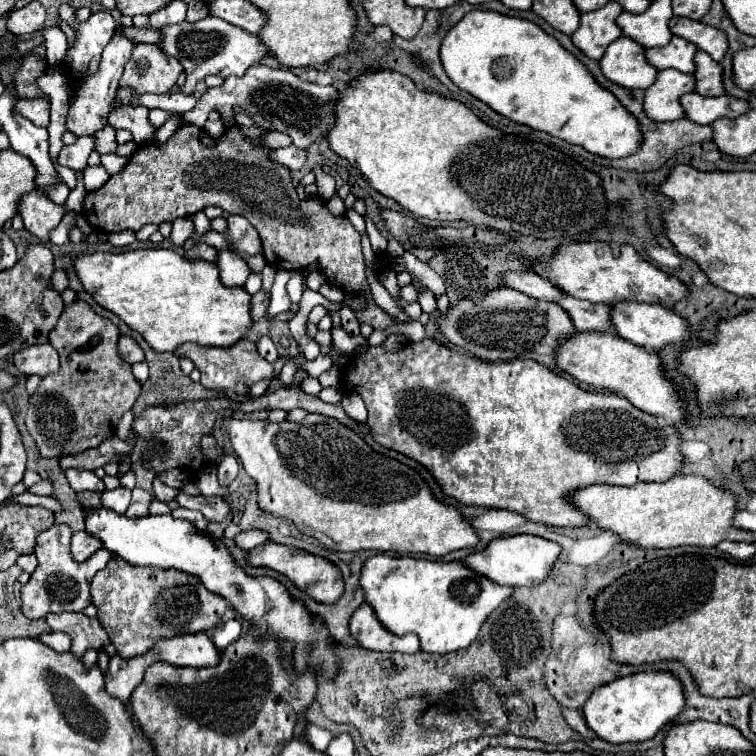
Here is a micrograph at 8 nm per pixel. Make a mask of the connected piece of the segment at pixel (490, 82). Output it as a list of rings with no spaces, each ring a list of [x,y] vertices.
[[[470,11],[444,37],[440,45],[440,61],[454,85],[484,101],[496,113],[572,145],[580,145],[594,155],[620,159],[632,153],[632,149],[636,149],[636,141],[640,141],[636,119],[620,105],[620,101],[616,101],[606,89],[600,89],[582,63],[532,21],[500,15],[496,11]]]

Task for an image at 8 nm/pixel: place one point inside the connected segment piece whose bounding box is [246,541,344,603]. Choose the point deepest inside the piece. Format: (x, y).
(319, 578)

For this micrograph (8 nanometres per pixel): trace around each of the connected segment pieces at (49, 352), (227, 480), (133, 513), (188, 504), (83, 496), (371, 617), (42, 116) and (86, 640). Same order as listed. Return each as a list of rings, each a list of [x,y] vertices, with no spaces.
[[[44,343],[44,345],[32,345],[16,353],[14,365],[26,377],[28,375],[44,377],[60,369],[60,359],[58,359],[58,351],[50,343]]]
[[[222,455],[222,461],[218,465],[218,483],[220,485],[230,485],[238,475],[238,461],[236,455]]]
[[[132,489],[132,503],[126,511],[126,517],[144,517],[148,515],[148,505],[150,505],[150,495],[144,489]]]
[[[180,491],[176,495],[176,501],[184,509],[196,509],[200,511],[208,521],[224,521],[230,507],[222,497],[204,497],[204,495],[188,495]]]
[[[78,491],[76,493],[76,501],[86,511],[92,511],[92,509],[100,509],[102,507],[100,505],[100,493],[94,493],[94,491]]]
[[[360,605],[350,617],[350,635],[358,641],[358,645],[366,651],[382,651],[382,653],[416,653],[420,649],[420,641],[416,635],[392,637],[368,605]]]
[[[20,99],[18,103],[14,103],[14,111],[20,115],[24,115],[26,119],[30,119],[34,125],[40,127],[48,127],[50,123],[50,101],[48,99]]]
[[[50,613],[46,615],[46,623],[54,631],[62,631],[72,637],[72,653],[76,657],[82,657],[86,649],[102,649],[110,643],[98,619],[90,619],[84,613]]]

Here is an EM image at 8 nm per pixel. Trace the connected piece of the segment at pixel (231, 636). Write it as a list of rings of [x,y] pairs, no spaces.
[[[228,619],[228,621],[222,621],[214,633],[212,633],[212,643],[216,645],[216,649],[226,649],[230,643],[234,643],[242,633],[242,625],[238,619]]]

